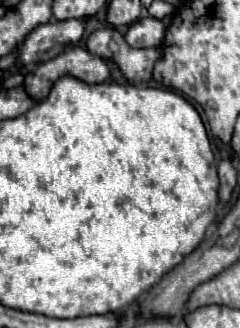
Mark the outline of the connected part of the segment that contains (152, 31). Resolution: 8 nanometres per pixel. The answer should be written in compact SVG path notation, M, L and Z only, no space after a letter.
M140 18L136 24L130 24L126 32L126 40L134 48L152 48L162 46L162 40L166 36L166 26L156 18Z

